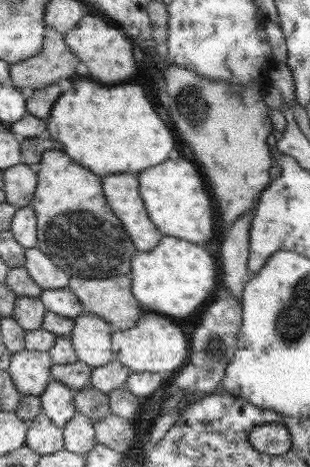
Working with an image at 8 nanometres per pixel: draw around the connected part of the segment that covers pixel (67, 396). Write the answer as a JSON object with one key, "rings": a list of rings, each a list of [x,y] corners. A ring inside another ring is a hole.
{"rings":[[[49,379],[45,390],[40,394],[42,413],[46,414],[55,426],[63,428],[75,416],[74,393],[62,382]]]}

